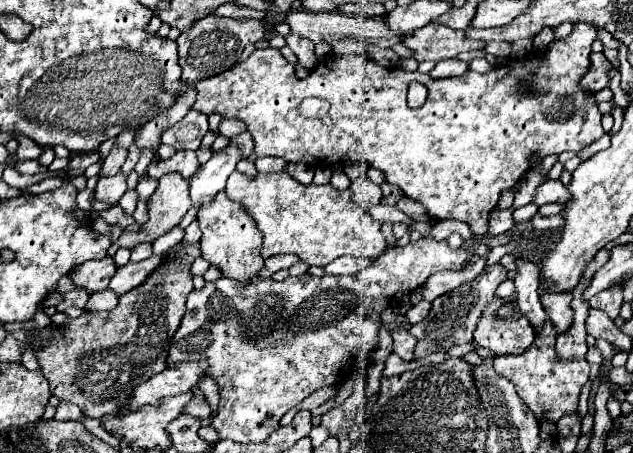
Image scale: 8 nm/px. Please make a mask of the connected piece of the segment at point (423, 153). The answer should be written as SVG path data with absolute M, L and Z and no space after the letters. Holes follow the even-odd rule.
M578 22L574 24L574 30L570 36L562 38L562 40L552 40L544 52L530 52L528 56L524 58L514 58L514 60L508 60L504 66L498 66L498 68L492 68L490 72L486 74L478 74L478 72L472 72L468 70L468 74L462 74L460 78L442 78L442 80L432 80L430 76L426 74L420 74L420 72L406 72L402 68L382 68L370 60L364 60L362 56L350 56L350 58L342 58L342 56L334 56L334 58L328 58L324 62L320 62L308 78L304 80L298 80L296 74L294 74L294 68L290 66L290 62L280 54L280 50L276 48L266 48L266 50L254 50L252 56L240 64L236 64L234 68L218 74L218 76L212 76L212 78L204 78L196 84L196 90L198 90L198 98L194 102L194 108L204 112L204 114L212 114L212 112L218 112L222 114L224 118L240 118L242 122L246 122L248 126L248 132L252 134L254 138L254 152L258 156L278 156L278 158L284 158L286 162L304 162L304 164L314 164L314 166L332 166L332 164L344 164L344 162L358 162L358 160L364 160L368 162L372 168L380 168L386 172L386 182L398 186L408 198L420 202L428 216L430 218L436 218L436 220L448 220L448 218L454 218L454 220L462 220L470 226L470 230L474 234L486 234L488 232L488 218L490 218L490 212L496 208L498 204L498 198L504 190L510 190L514 188L514 184L518 184L518 180L528 172L530 168L530 160L536 156L538 160L542 160L544 156L548 154L562 154L562 152L578 152L582 150L584 146L592 144L594 140L598 140L604 130L600 126L600 110L598 110L598 102L594 100L594 94L588 94L588 90L580 90L580 78L588 72L588 62L590 62L590 52L592 52L592 42L596 40L596 28L592 24L584 24L584 22ZM410 82L420 82L428 88L428 100L424 106L412 110L408 104L406 104L406 92L408 92L408 84Z

